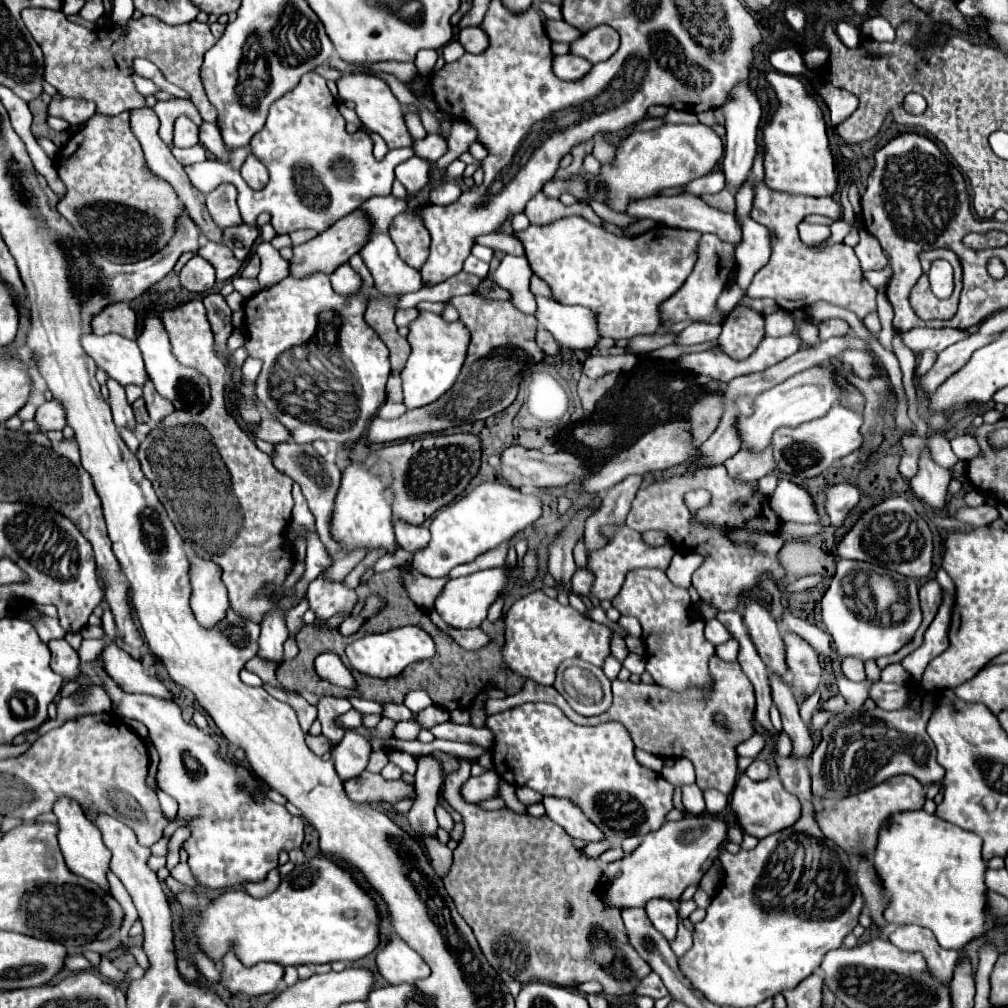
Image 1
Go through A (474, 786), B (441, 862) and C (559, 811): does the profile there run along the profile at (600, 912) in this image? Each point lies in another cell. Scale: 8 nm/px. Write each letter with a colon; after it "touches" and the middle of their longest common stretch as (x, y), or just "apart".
A: touches (461, 793)
B: touches (449, 865)
C: touches (559, 825)

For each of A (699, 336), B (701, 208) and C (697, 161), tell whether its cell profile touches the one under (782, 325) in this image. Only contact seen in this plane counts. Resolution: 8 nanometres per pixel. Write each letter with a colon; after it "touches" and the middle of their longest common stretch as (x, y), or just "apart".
A: apart
B: apart
C: apart

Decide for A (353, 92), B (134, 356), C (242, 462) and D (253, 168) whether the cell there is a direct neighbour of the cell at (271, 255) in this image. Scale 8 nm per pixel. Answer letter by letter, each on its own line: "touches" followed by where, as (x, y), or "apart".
A: apart
B: apart
C: apart
D: apart

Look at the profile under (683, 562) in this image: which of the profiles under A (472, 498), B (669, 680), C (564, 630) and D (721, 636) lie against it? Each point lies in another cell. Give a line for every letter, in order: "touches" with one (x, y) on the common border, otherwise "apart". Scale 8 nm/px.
A: apart
B: touches (673, 582)
C: apart
D: apart

